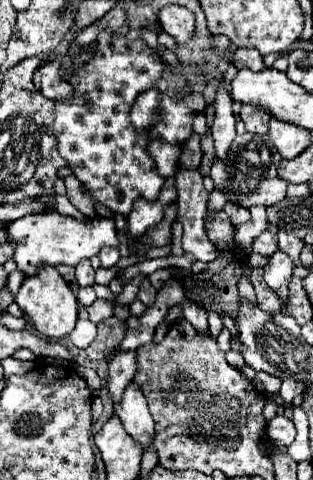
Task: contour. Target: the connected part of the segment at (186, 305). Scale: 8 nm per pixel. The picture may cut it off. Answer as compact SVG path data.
M185 300L181 308L183 308L183 318L187 318L199 332L203 332L207 326L207 312L201 306L193 304L191 300Z

